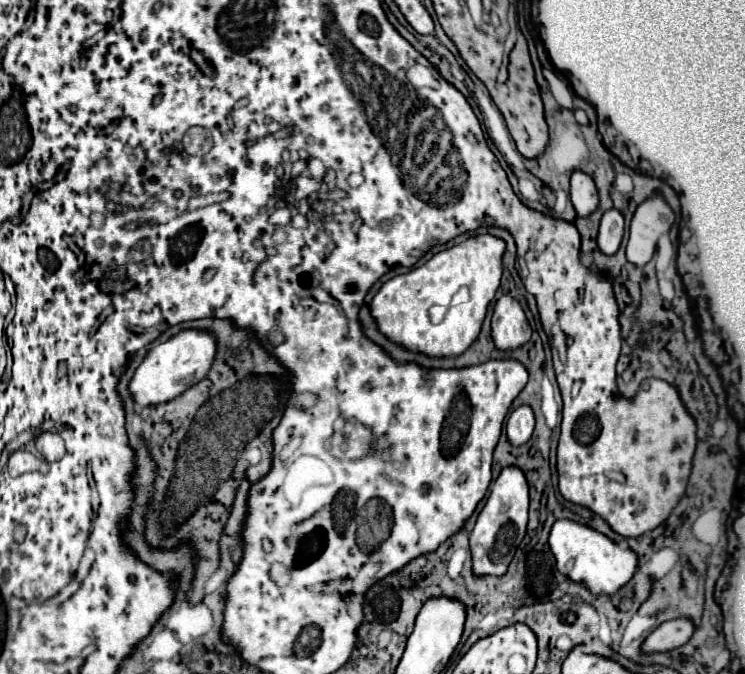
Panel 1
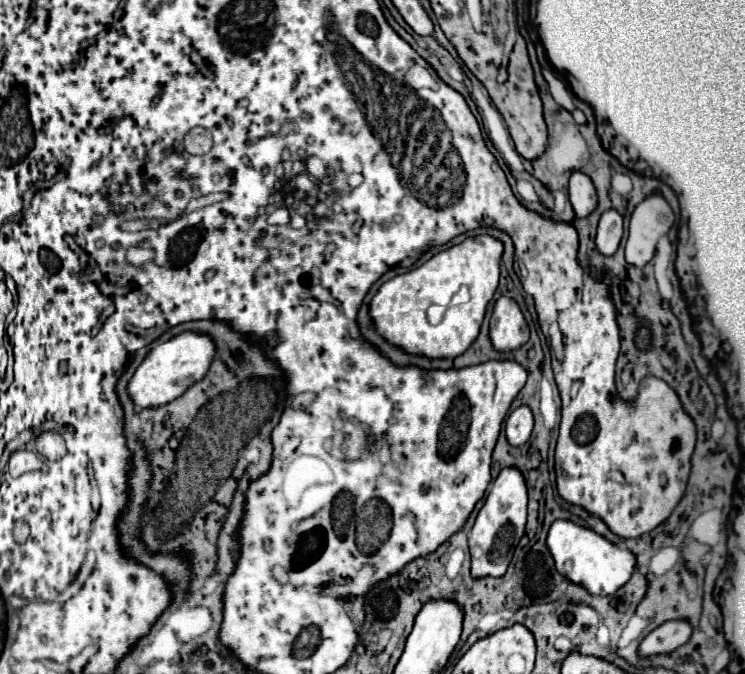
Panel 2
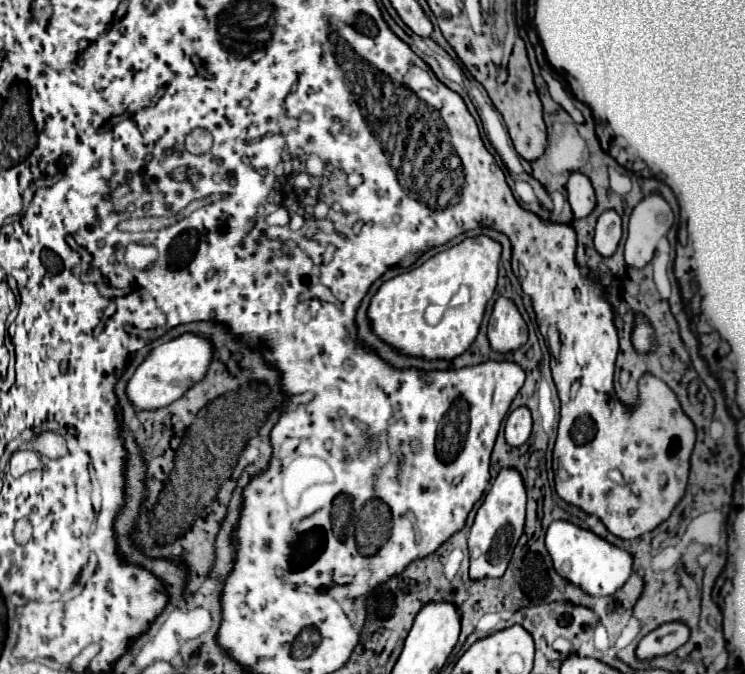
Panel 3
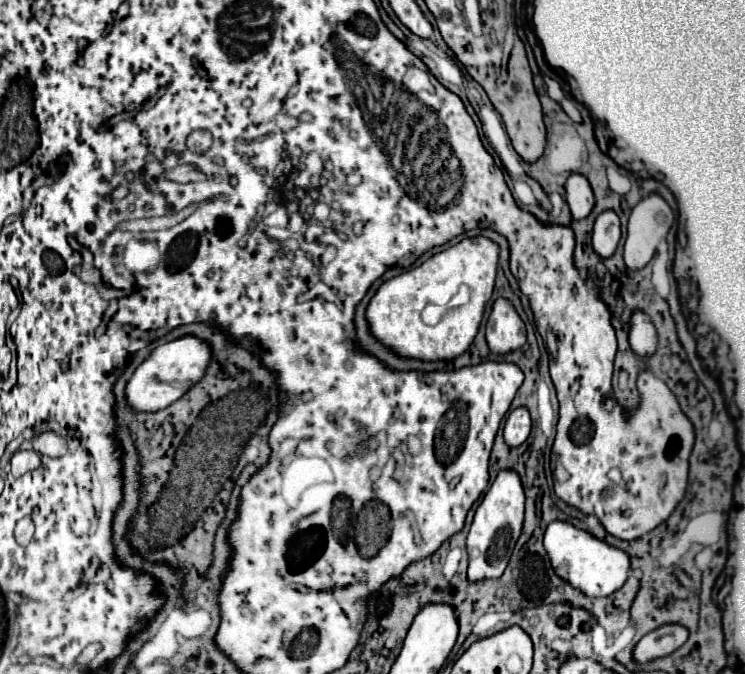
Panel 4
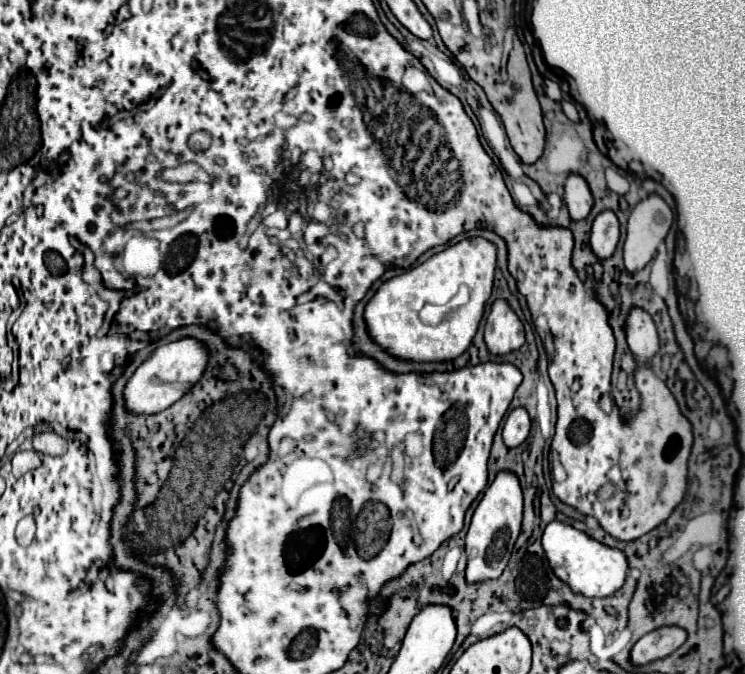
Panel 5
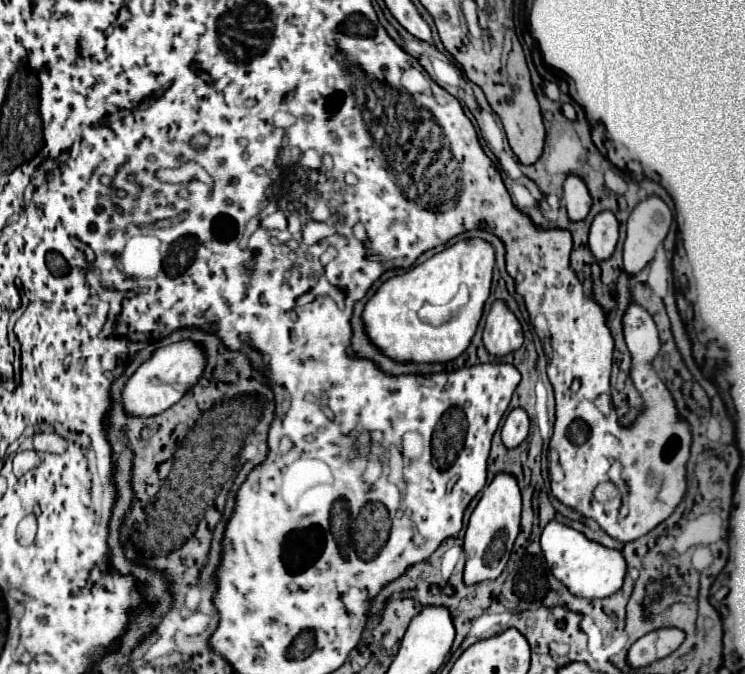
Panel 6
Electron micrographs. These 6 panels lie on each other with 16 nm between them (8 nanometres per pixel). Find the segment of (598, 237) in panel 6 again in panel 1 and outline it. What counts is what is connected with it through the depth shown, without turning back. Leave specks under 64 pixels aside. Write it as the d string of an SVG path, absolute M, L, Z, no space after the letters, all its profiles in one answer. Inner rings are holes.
M612 208L600 220L598 246L604 254L616 254L622 238L624 238L624 216L616 208Z

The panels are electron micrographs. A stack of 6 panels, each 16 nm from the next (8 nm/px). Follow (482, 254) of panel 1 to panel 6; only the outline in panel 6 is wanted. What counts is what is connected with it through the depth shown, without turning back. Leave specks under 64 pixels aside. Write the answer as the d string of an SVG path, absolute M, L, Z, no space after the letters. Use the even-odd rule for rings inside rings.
M470 238L470 240L460 240L454 246L444 248L442 252L434 254L432 258L428 258L426 262L422 262L420 266L394 276L390 280L386 280L376 294L368 300L368 304L364 306L362 312L362 320L366 326L366 334L370 336L370 340L390 358L398 360L398 362L450 362L456 360L472 342L472 336L476 334L478 322L482 318L484 312L484 302L490 296L490 288L492 288L492 274L494 274L494 264L496 264L496 256L494 256L494 246L482 238ZM466 284L470 290L470 300L466 306L460 308L458 314L454 314L454 318L450 318L448 322L440 324L440 326L430 326L426 322L422 322L418 318L418 310L430 302L430 304L446 304L450 302L450 298L458 292L458 286Z

